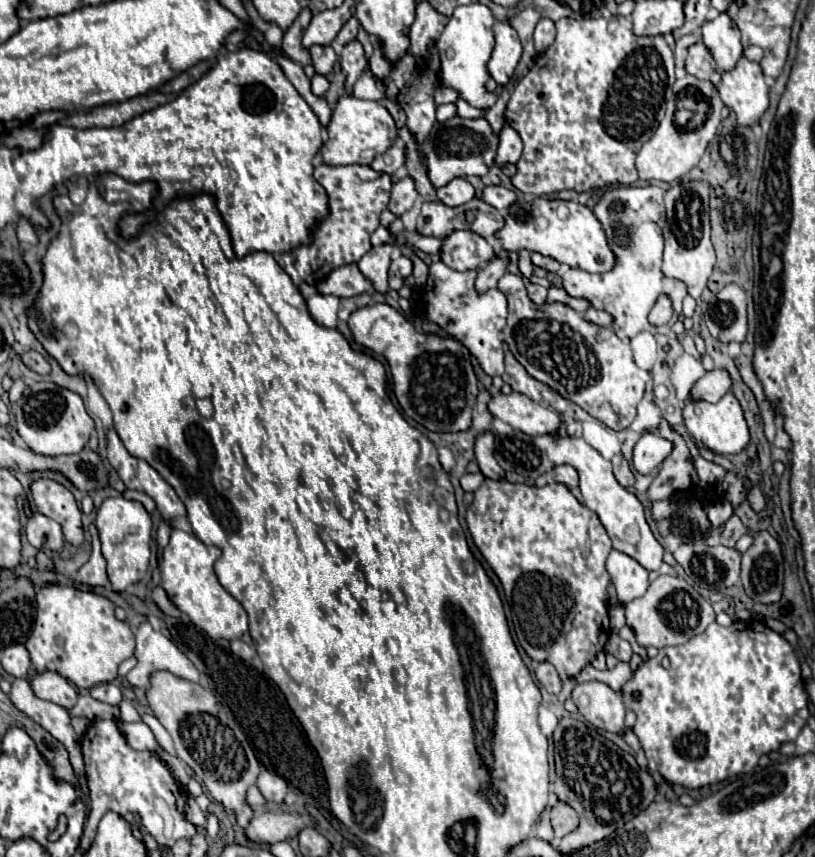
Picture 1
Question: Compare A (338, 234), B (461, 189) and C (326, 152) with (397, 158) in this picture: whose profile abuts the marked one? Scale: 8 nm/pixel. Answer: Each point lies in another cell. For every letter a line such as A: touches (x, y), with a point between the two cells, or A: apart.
A: touches (378, 171)
B: apart
C: touches (384, 151)

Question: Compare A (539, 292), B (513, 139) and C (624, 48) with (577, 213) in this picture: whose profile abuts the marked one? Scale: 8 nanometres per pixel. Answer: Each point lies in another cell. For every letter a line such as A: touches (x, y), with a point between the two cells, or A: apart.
A: apart
B: apart
C: touches (528, 193)

